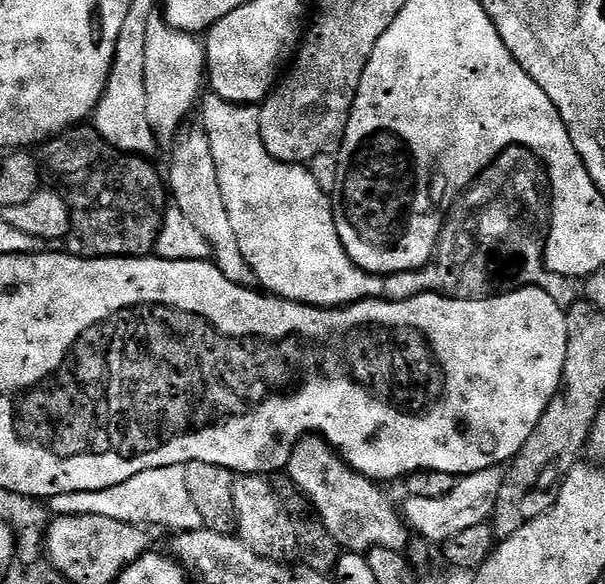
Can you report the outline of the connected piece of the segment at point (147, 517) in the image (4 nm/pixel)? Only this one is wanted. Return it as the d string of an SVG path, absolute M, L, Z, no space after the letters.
M185 467L150 468L125 482L105 490L70 492L50 497L49 508L55 516L73 514L101 514L101 518L117 518L122 524L137 524L172 528L172 533L195 532L204 527L203 519L185 487Z

